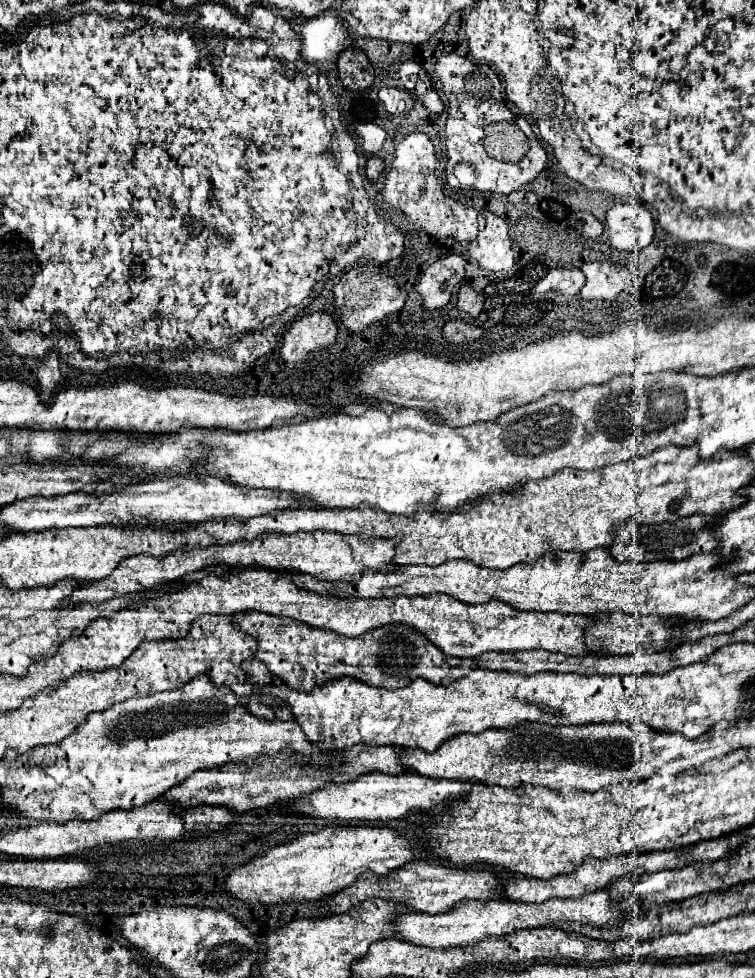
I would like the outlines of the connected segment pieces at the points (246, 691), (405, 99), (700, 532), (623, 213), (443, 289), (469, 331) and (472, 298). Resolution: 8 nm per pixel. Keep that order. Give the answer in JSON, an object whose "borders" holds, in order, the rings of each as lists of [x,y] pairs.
{"borders":[[[[220,662],[220,664],[214,664],[210,670],[208,670],[208,676],[216,682],[216,684],[226,684],[238,698],[240,698],[240,704],[248,704],[248,696],[252,692],[252,686],[248,684],[244,672],[240,670],[240,666],[232,664],[232,662]]],[[[388,86],[380,88],[378,98],[390,114],[406,114],[414,104],[412,94],[408,90],[400,90],[400,88],[388,88]]],[[[692,516],[682,518],[672,524],[660,524],[660,526],[636,526],[636,522],[630,522],[616,534],[616,546],[612,548],[612,556],[616,556],[618,562],[654,562],[654,560],[682,560],[692,554],[710,552],[716,548],[716,540],[708,530],[704,530],[704,522],[712,522],[718,516]]],[[[614,204],[606,214],[606,228],[612,248],[620,252],[644,250],[654,238],[654,222],[642,204]]],[[[448,254],[438,258],[418,276],[414,290],[422,296],[422,304],[426,310],[440,310],[450,302],[452,290],[464,278],[466,264],[468,262],[464,256]]],[[[450,320],[442,332],[444,332],[444,338],[452,344],[470,344],[482,336],[480,326],[466,324],[462,320]]],[[[464,284],[458,290],[458,302],[456,302],[456,306],[458,306],[458,310],[466,312],[470,318],[478,318],[480,316],[482,304],[484,304],[484,298],[478,292],[474,292],[468,284]]]]}

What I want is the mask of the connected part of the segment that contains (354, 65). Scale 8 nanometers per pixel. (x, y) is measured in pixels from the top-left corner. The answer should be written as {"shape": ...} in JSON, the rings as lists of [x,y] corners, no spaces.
{"shape":[[[358,48],[344,50],[338,56],[338,76],[348,90],[366,90],[372,86],[372,64],[368,62],[366,54]]]}

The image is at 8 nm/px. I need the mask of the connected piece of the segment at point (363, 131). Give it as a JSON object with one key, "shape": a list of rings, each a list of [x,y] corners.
{"shape":[[[372,122],[358,124],[354,134],[356,134],[356,140],[358,140],[358,144],[362,146],[362,150],[366,154],[376,154],[382,148],[384,140],[386,140],[386,132],[380,126],[372,124]]]}

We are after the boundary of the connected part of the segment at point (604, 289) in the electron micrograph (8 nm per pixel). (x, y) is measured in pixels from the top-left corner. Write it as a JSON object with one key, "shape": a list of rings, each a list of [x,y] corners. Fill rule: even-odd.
{"shape":[[[588,262],[582,266],[582,274],[586,276],[586,284],[578,294],[582,300],[610,302],[634,284],[633,272],[610,262]]]}

